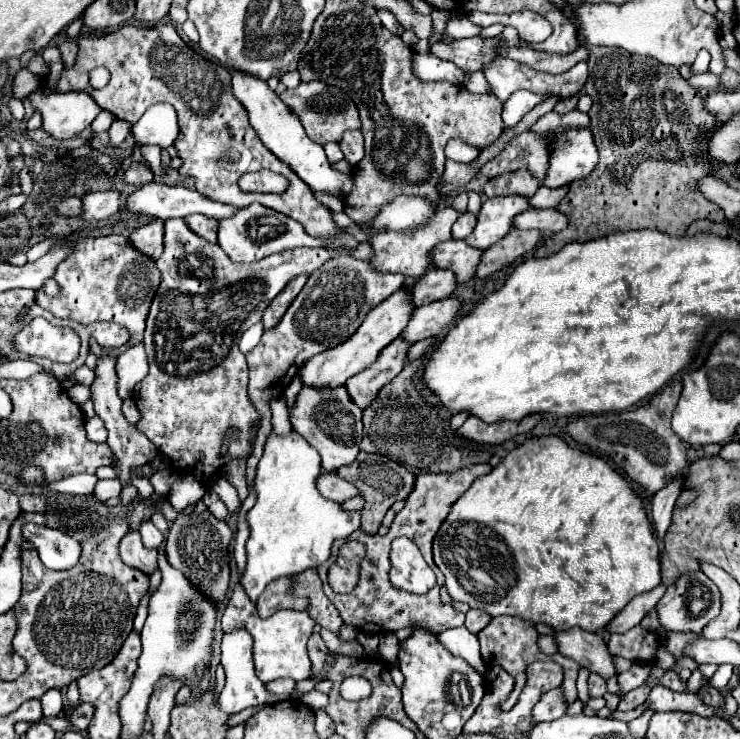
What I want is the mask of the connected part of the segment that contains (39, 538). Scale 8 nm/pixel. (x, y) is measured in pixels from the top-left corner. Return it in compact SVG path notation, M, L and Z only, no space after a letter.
M27 523L23 527L23 535L27 541L35 545L47 569L71 569L73 565L77 565L81 555L81 545L73 541L73 537L69 537L67 533Z

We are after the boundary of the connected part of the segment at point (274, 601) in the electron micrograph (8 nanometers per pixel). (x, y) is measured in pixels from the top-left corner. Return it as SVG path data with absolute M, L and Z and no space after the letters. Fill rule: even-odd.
M293 575L275 579L273 583L269 583L265 587L265 591L261 593L261 597L257 601L257 609L259 609L261 619L271 617L279 609L289 609L289 607L291 609L307 609L309 607L309 601L305 597L293 597L289 593L291 583L293 583Z

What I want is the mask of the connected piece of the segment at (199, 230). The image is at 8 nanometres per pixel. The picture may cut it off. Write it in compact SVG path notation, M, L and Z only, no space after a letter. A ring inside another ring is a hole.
M189 215L185 223L189 223L193 233L205 237L209 243L217 243L217 221L215 219L209 219L203 215Z

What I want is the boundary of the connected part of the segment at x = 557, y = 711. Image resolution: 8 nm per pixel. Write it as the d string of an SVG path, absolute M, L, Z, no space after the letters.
M561 687L559 689L551 689L533 707L533 721L535 723L553 721L553 719L559 719L561 715L565 715L565 711L567 711L567 705L565 705Z

